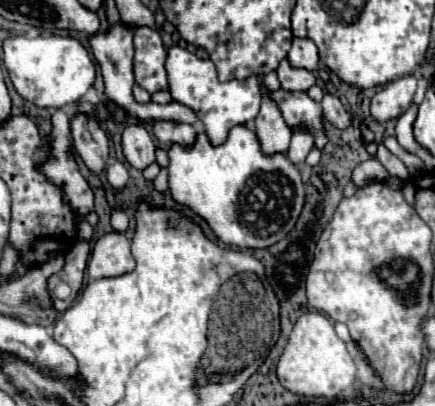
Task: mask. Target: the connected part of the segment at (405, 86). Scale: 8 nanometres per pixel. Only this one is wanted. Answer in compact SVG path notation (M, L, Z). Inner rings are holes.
M403 76L399 80L385 84L371 98L371 116L377 122L387 122L387 120L399 118L411 106L415 90L417 90L415 76Z

